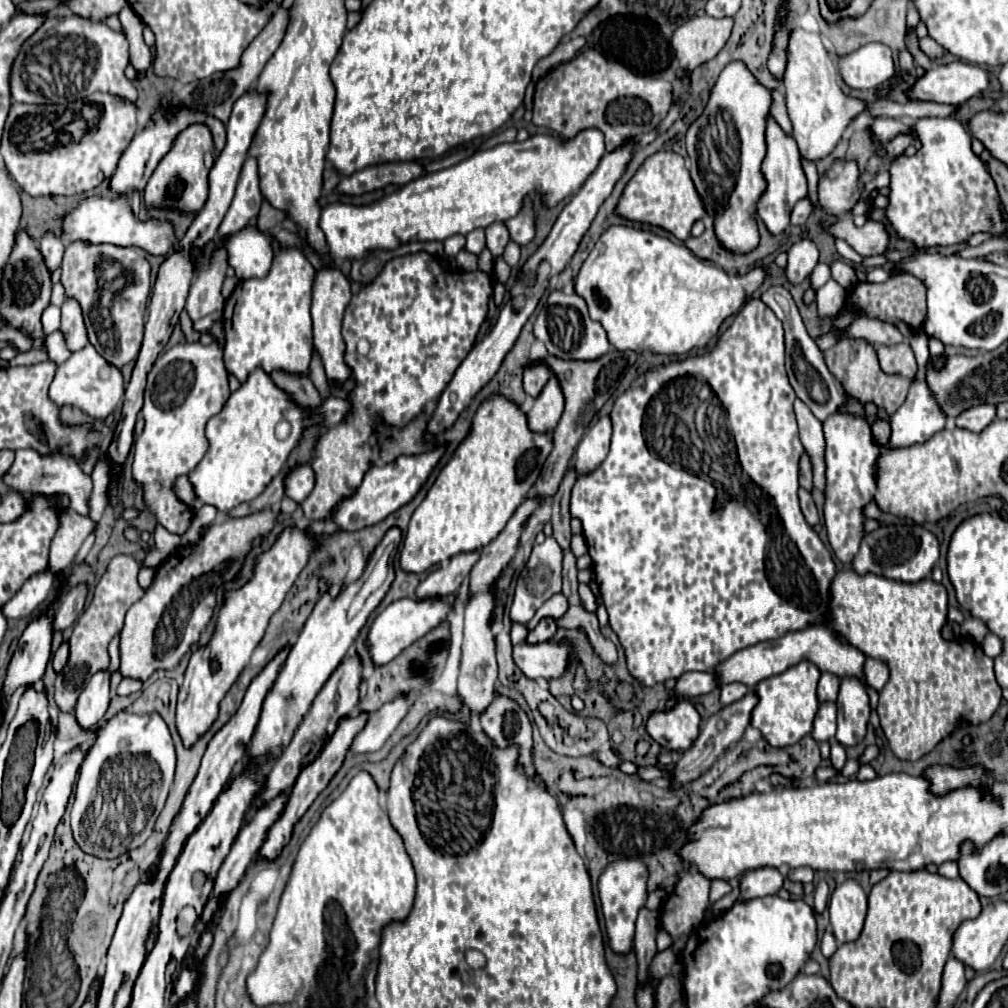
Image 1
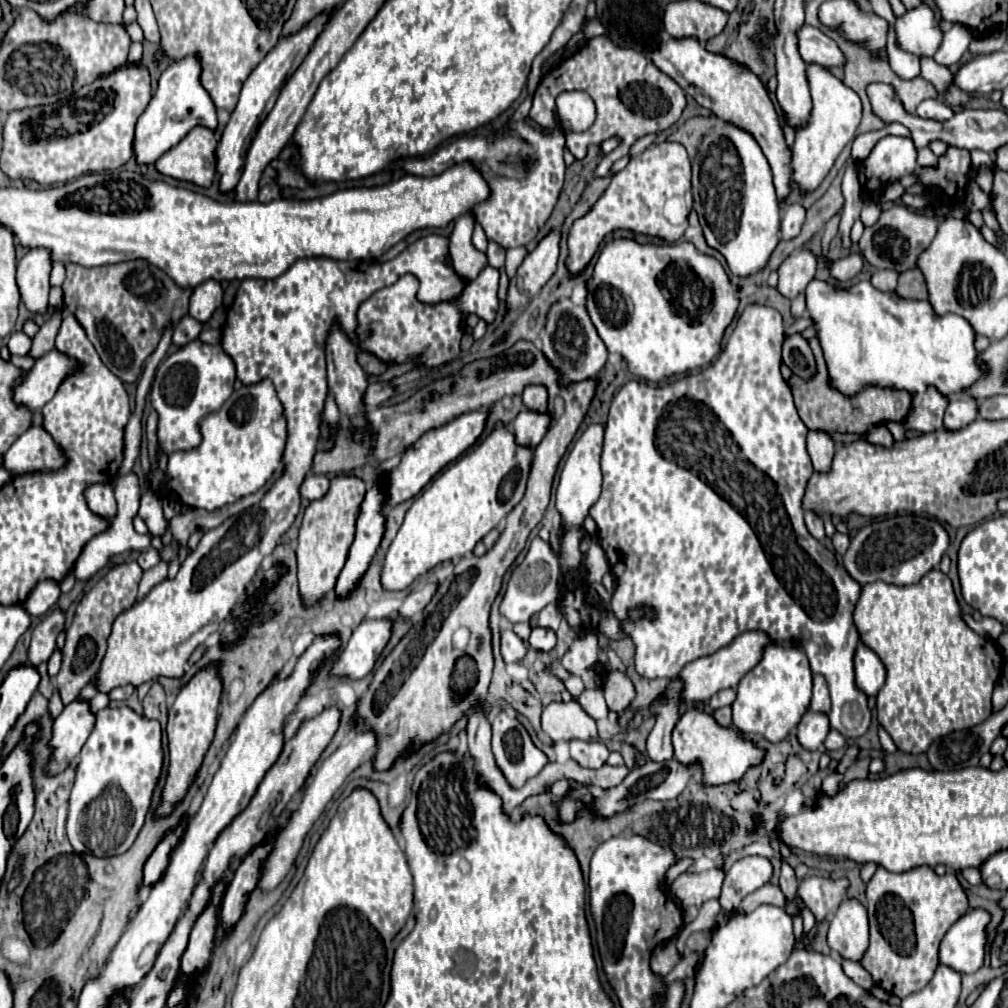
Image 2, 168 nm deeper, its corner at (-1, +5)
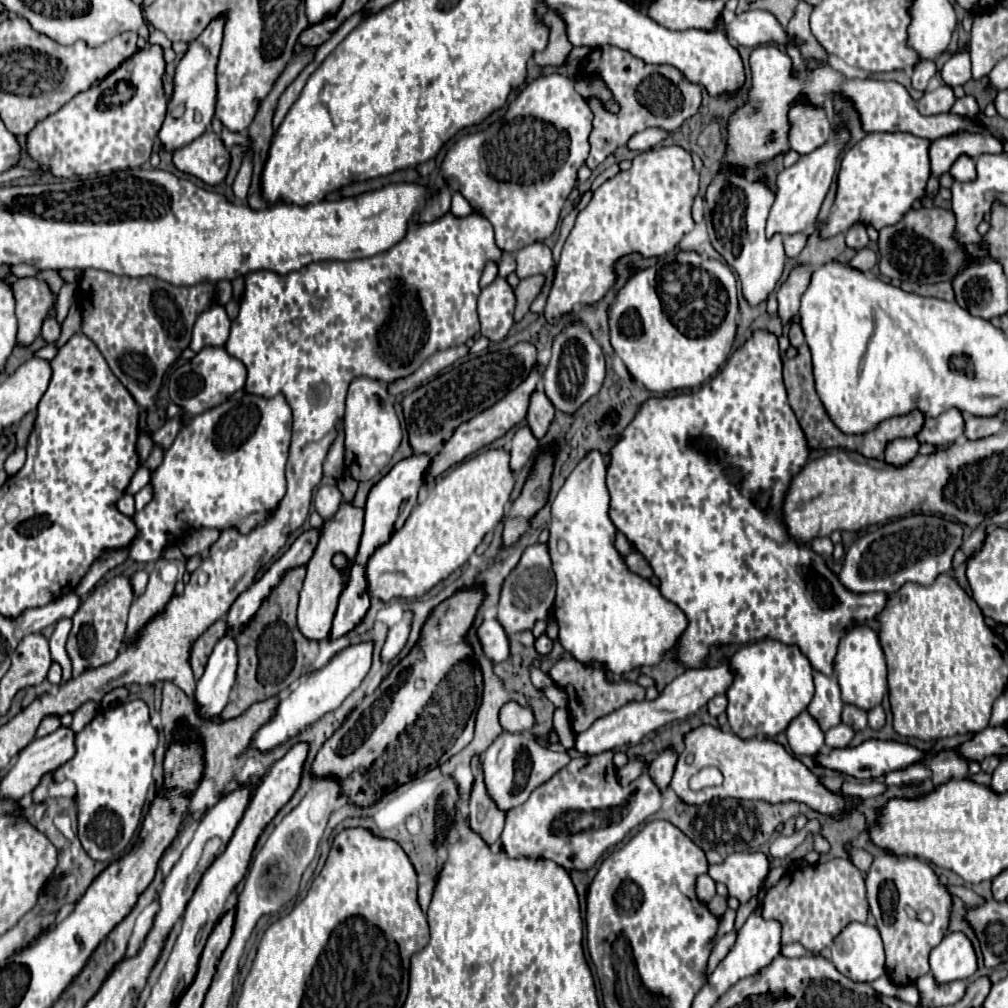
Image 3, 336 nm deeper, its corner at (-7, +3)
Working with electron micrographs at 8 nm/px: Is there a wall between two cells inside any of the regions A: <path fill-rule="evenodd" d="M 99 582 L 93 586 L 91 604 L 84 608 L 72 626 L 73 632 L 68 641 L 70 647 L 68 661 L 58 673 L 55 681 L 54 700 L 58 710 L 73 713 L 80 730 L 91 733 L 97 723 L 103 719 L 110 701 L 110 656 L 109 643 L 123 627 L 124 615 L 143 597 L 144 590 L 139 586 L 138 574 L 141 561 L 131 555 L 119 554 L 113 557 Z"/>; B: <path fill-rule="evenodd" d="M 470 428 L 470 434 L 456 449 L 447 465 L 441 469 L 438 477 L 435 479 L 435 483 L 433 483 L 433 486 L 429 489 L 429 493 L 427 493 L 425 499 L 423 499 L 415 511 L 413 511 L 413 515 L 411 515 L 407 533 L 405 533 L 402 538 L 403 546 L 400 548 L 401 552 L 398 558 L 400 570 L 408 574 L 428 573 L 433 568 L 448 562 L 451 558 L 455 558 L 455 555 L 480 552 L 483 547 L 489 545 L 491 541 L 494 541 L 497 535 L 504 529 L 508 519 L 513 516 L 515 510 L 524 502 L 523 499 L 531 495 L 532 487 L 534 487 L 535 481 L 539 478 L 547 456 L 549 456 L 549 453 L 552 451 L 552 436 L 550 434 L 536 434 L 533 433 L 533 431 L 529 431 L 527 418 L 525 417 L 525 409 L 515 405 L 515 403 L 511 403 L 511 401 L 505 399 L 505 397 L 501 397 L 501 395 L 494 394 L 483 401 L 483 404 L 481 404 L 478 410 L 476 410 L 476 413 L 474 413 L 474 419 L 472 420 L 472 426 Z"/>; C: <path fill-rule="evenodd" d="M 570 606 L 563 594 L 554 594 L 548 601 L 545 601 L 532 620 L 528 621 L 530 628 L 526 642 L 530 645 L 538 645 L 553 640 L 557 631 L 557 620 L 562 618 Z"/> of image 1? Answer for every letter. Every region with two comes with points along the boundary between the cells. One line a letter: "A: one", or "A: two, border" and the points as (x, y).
A: two, border (107, 670), (98, 670), (89, 677), (87, 684), (75, 700), (74, 710)
B: one
C: two, border (556, 622), (552, 618), (543, 618), (530, 628)

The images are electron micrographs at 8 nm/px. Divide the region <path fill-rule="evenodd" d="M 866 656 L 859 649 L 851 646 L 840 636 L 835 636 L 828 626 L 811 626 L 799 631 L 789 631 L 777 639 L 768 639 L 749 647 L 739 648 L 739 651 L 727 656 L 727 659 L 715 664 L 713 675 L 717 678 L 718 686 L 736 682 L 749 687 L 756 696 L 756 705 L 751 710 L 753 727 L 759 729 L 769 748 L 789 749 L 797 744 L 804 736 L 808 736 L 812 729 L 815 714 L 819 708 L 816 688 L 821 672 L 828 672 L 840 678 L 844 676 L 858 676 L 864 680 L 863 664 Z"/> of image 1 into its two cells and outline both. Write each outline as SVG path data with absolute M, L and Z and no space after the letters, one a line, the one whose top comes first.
M811 626L799 631L789 631L777 639L768 639L749 647L739 648L739 651L727 656L727 659L715 664L713 675L717 678L718 686L736 682L749 687L751 691L759 680L767 679L778 673L784 673L801 660L811 661L820 672L828 672L840 678L844 676L858 676L864 680L863 664L866 656L859 649L851 646L840 636L835 636L828 626Z
M801 660L784 673L759 680L752 688L751 691L756 696L756 705L751 710L750 724L759 729L769 748L789 749L804 736L808 736L820 704L816 695L820 675L821 672L814 663Z

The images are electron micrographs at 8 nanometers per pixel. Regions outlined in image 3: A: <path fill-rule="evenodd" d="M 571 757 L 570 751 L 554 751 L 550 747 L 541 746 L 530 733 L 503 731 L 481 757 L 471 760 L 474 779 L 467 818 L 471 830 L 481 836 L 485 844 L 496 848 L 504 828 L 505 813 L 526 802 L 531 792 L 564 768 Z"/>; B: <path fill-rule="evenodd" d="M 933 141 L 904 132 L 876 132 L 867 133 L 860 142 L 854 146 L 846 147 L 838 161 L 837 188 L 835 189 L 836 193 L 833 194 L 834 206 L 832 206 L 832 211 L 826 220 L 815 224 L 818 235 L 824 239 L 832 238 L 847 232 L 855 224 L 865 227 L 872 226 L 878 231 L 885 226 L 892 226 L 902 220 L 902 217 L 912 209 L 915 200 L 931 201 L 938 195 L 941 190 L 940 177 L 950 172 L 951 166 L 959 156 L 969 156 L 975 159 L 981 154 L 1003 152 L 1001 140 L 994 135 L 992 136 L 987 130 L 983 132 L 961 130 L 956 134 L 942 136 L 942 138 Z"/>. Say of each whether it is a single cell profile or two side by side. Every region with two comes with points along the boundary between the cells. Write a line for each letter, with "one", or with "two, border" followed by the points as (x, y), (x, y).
A: two, border (481, 757), (480, 768), (485, 791), (496, 806), (505, 812)
B: two, border (931, 142), (928, 149), (930, 172), (925, 185), (925, 199)

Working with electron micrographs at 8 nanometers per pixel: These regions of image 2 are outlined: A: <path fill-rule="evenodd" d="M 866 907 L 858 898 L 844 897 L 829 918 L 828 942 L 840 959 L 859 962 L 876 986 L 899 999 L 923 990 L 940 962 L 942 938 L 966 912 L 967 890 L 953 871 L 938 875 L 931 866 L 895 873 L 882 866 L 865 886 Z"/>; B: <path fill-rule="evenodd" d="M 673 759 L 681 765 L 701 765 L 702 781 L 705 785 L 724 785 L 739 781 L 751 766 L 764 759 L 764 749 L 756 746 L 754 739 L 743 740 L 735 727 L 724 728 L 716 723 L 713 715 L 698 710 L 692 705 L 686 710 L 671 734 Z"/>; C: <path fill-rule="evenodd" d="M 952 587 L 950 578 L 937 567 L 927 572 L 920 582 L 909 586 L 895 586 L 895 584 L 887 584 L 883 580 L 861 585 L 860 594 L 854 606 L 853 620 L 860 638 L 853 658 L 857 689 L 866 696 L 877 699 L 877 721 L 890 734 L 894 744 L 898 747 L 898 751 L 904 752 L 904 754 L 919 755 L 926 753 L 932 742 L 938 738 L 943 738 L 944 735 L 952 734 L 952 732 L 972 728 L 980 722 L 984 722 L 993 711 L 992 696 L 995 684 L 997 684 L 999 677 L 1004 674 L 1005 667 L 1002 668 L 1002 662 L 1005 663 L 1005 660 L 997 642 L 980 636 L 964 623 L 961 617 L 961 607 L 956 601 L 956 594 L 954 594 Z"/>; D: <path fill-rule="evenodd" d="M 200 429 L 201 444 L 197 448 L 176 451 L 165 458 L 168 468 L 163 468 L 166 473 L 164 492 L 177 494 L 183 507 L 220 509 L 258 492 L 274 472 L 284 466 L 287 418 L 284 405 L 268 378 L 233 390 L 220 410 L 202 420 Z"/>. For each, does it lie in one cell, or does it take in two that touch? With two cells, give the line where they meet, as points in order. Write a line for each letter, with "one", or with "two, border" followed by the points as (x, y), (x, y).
A: two, border (866, 907), (868, 944), (859, 963)
B: one
C: two, border (860, 642), (865, 643), (878, 656), (885, 668), (884, 682), (878, 690), (876, 697)
D: one

